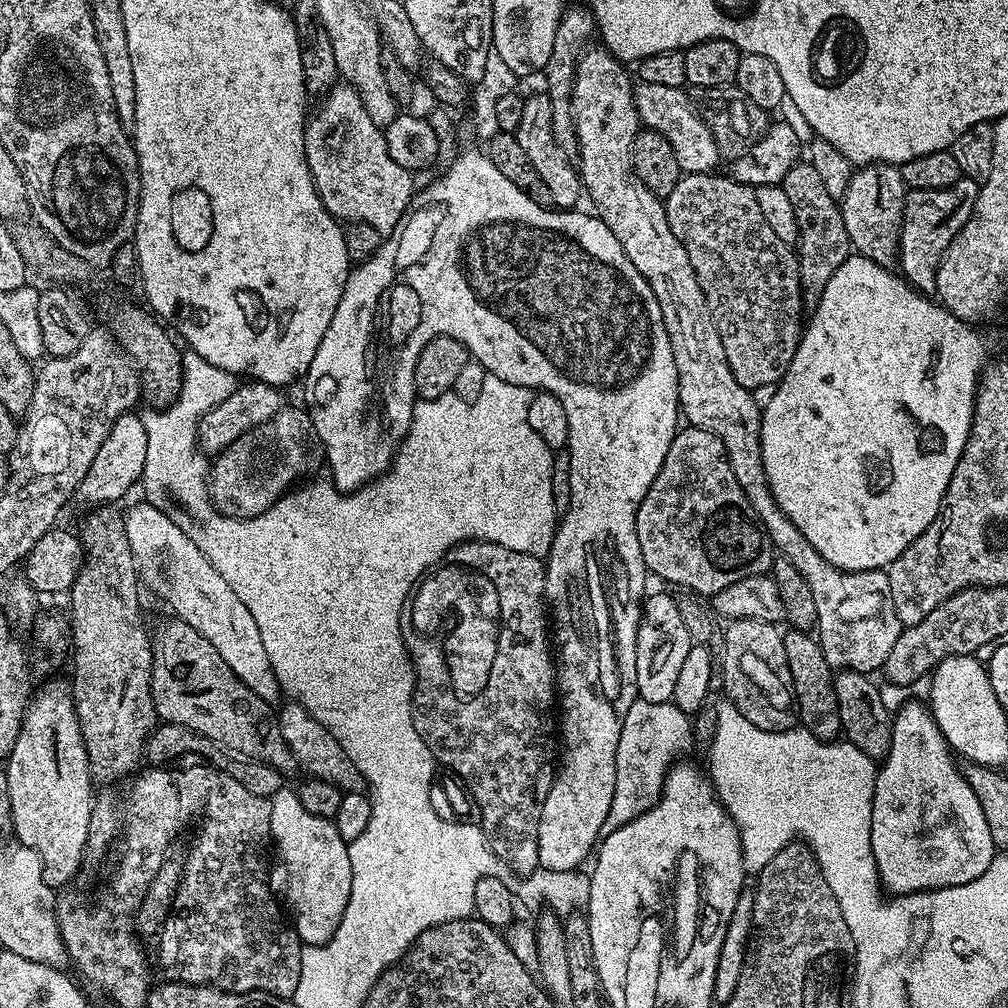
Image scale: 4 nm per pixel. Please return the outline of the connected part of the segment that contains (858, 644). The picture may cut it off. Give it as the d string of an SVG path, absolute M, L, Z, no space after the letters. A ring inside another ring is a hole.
M603 46L589 47L577 63L576 77L573 79L572 110L576 123L578 151L578 171L583 191L592 199L595 215L600 217L606 226L622 242L622 250L626 250L626 258L634 262L638 274L646 278L650 290L654 290L654 298L658 298L658 306L662 310L662 322L666 326L666 334L670 334L670 346L674 350L674 366L678 368L678 398L683 419L698 430L706 430L722 442L726 450L726 458L730 462L730 470L734 470L734 478L738 478L738 486L742 486L742 494L750 498L750 506L754 506L754 514L762 522L773 549L779 555L790 558L790 562L806 578L810 585L810 594L814 594L814 606L818 606L816 628L822 650L826 654L826 662L833 670L847 670L872 674L872 671L883 669L886 654L898 642L898 634L902 630L898 610L894 610L894 598L890 598L890 578L887 571L875 568L861 572L847 572L822 558L806 534L790 522L790 518L782 510L782 506L774 500L774 494L766 482L766 470L762 466L762 442L760 441L761 405L749 389L743 388L730 374L730 366L726 362L726 350L722 350L722 338L718 338L718 330L714 326L714 318L708 309L706 298L702 294L702 286L698 286L698 278L694 274L694 266L690 266L690 258L686 258L686 250L682 250L682 242L674 238L674 230L670 230L670 222L666 218L664 200L654 193L636 177L632 168L632 139L641 131L642 125L636 114L636 93L634 80L623 63L617 60Z

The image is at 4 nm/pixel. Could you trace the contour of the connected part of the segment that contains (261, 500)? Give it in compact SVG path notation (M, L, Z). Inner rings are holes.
M285 406L274 418L251 428L211 461L208 497L223 516L254 518L275 506L288 488L308 468L308 435L313 435L312 419L303 407Z

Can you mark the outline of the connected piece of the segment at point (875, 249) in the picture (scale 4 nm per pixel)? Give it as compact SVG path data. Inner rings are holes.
M865 164L852 173L844 195L838 203L846 234L859 255L870 258L883 268L892 268L900 254L900 231L904 213L906 185L895 164Z

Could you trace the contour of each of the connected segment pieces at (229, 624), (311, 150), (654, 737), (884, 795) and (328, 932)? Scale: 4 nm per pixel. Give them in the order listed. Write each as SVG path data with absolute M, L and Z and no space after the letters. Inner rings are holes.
M152 502L147 503L136 504L129 512L123 513L126 538L130 540L130 550L134 554L136 571L141 581L147 587L149 584L172 607L171 615L175 619L194 626L194 630L198 630L198 634L202 634L202 638L206 638L206 642L210 642L214 646L214 650L218 650L218 654L222 654L226 666L230 666L230 670L234 670L234 674L238 674L238 678L242 678L242 682L246 682L246 686L250 686L250 690L254 690L254 694L258 694L258 698L276 702L276 699L282 696L282 689L270 666L270 657L266 654L262 634L258 634L258 622L254 622L254 614L250 614L250 610L246 610L242 598L238 598L238 594L234 594L234 590L230 590L230 582L226 582L226 578L222 578L222 574L218 574L218 570L214 570L210 558L206 558L206 554L202 554L202 550L198 550L198 546L187 531L183 527L179 528L160 509L160 506Z
M337 83L329 90L328 95L319 101L316 113L311 113L304 126L304 157L310 166L310 174L316 183L316 189L322 194L328 192L348 192L348 208L352 211L352 220L369 223L375 230L387 234L399 225L404 213L408 211L414 187L413 173L407 172L394 158L390 158L390 150L386 150L386 138L380 127L370 122L370 114L366 114L366 106L362 106L362 98L347 83Z
M638 698L626 710L622 734L618 734L614 802L610 802L610 814L606 814L605 833L621 828L660 801L668 769L683 757L680 755L692 740L692 724L688 720L689 713L671 702L646 702Z
M904 708L895 713L892 726L892 745L882 767L877 771L872 787L872 821L870 822L870 842L876 859L879 883L892 896L908 896L911 892L929 892L935 888L962 886L982 878L986 866L998 855L990 826L986 826L986 814L974 798L974 790L966 782L963 771L951 772L952 764L944 760L936 772L919 772L912 768L912 759L919 754L916 743L920 740L920 716Z
M285 786L279 788L270 798L270 830L272 831L272 844L274 852L280 855L280 864L284 867L284 900L288 903L287 911L290 913L291 927L295 928L296 933L300 936L301 945L324 944L334 934L334 930L338 930L338 922L342 922L342 914L346 910L346 906L350 902L350 882L352 875L350 874L350 854L348 853L348 843L340 837L335 823L326 818L318 818L318 814L310 814L310 810L306 810L306 806L302 806L302 802L298 802L298 794L291 787Z

